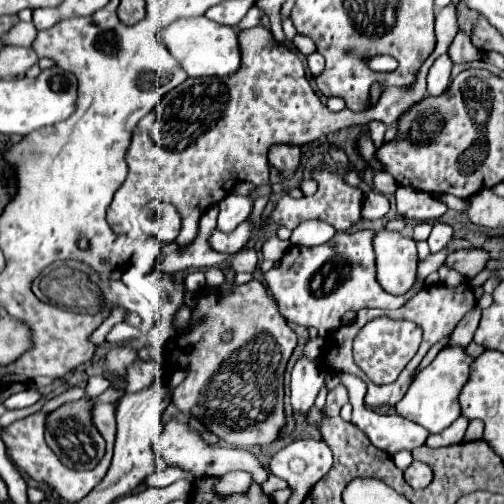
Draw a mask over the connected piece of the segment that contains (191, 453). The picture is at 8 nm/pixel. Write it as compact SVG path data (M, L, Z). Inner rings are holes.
M168 422L164 428L164 438L162 444L158 446L158 454L164 464L176 464L180 468L190 470L192 474L204 478L204 476L214 476L214 474L226 474L232 470L250 470L254 474L254 482L260 484L268 478L268 472L262 468L258 458L252 452L246 450L236 450L236 448L218 448L218 446L206 446L202 438L190 430L190 426L184 426L180 422Z

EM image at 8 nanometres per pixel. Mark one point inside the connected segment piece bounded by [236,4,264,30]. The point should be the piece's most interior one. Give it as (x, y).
(254, 14)

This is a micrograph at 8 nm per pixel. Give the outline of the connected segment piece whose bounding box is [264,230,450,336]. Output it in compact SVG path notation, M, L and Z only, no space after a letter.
M374 230L360 232L336 232L326 244L320 246L290 246L282 258L280 268L272 268L264 274L264 282L278 302L280 314L294 324L314 326L320 336L328 336L340 326L340 318L348 310L362 308L400 308L412 294L424 286L424 278L437 271L450 251L445 247L437 253L430 253L418 264L416 288L408 296L392 296L378 282L374 272L374 250L372 238Z

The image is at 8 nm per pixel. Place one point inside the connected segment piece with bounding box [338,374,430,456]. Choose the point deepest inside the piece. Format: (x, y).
(394, 433)

